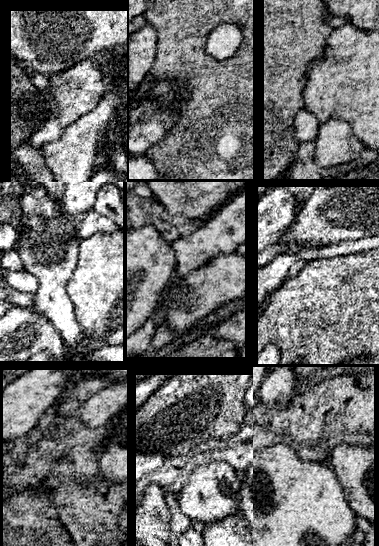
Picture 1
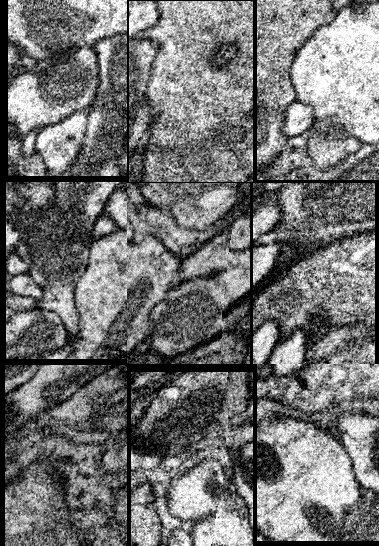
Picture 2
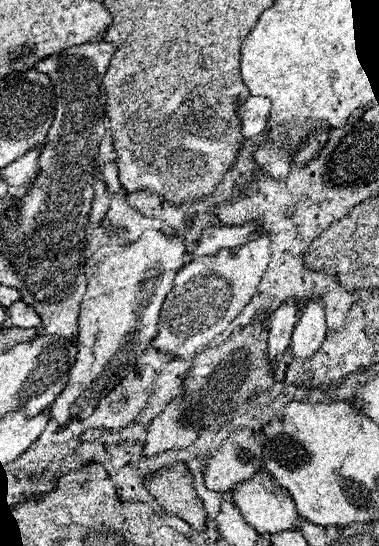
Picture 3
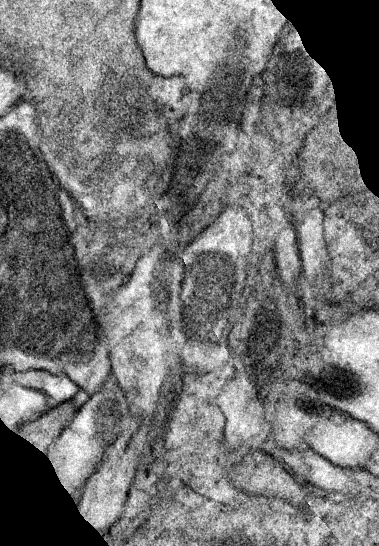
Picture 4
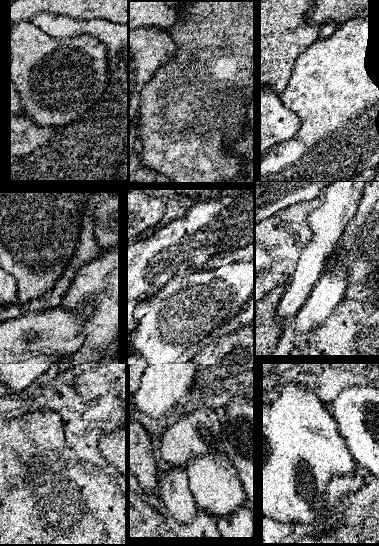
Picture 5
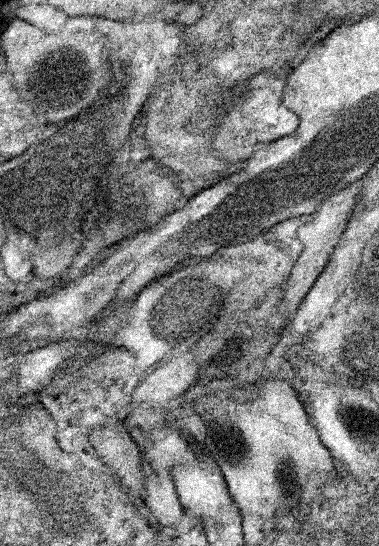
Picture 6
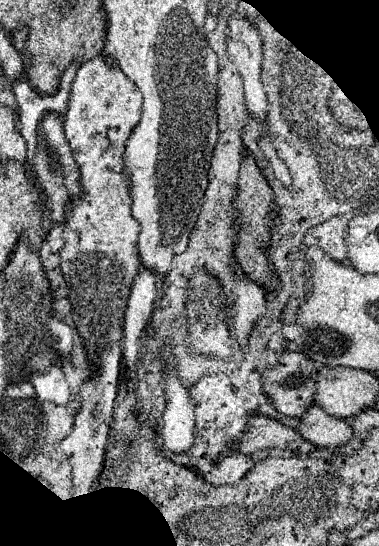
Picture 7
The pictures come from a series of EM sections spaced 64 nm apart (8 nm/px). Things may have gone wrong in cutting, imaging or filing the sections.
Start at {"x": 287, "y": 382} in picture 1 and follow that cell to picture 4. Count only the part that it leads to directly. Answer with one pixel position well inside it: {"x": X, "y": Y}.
{"x": 310, "y": 232}

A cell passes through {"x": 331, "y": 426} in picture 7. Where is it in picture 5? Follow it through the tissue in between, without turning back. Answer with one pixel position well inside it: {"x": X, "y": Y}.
{"x": 173, "y": 487}

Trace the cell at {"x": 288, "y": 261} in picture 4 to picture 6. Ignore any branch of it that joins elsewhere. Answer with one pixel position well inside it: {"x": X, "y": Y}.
{"x": 320, "y": 237}

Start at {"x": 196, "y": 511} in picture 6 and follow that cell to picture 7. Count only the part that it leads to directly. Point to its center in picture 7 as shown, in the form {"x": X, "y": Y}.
{"x": 342, "y": 391}

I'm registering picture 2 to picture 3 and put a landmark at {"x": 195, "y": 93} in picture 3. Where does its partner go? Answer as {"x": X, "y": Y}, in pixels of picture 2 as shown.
{"x": 233, "y": 109}

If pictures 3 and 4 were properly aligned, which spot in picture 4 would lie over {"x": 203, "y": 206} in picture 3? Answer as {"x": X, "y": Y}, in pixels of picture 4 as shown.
{"x": 168, "y": 199}

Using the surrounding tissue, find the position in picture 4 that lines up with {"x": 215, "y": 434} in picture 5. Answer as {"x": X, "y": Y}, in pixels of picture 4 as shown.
{"x": 304, "y": 395}

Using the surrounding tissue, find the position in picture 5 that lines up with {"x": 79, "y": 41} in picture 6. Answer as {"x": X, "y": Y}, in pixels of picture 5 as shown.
{"x": 83, "y": 43}

